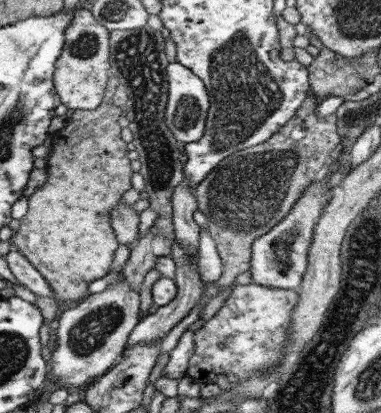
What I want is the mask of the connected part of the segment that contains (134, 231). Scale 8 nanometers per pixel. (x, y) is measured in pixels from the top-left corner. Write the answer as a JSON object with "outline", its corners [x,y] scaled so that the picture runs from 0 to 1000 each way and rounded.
{"outline":[[[323,489],[307,494],[286,508],[289,550],[302,569],[307,591],[349,598],[362,576],[362,518],[346,499],[331,499]]]}

